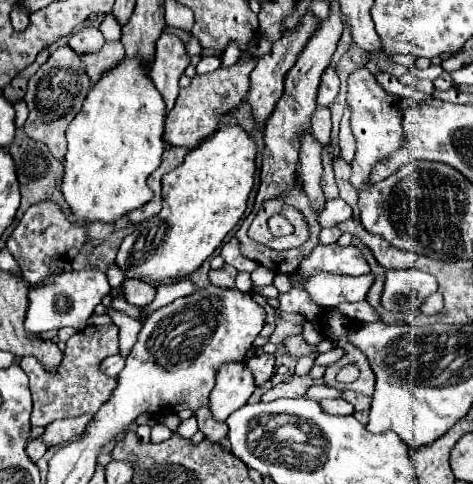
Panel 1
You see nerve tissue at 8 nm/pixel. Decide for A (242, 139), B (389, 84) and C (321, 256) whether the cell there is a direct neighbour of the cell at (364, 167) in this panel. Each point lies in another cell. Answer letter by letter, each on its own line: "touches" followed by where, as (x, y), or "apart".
A: apart
B: touches (382, 86)
C: apart

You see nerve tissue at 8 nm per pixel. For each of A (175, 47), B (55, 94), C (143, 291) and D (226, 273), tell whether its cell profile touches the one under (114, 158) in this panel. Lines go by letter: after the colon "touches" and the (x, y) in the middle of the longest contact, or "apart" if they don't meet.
A: touches (157, 88)
B: touches (73, 119)
C: apart
D: apart

